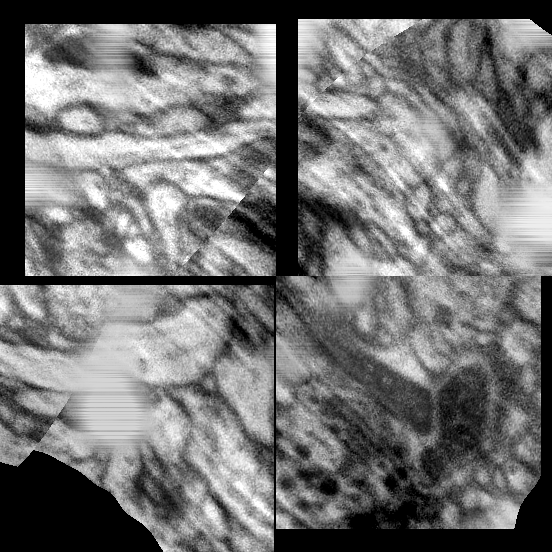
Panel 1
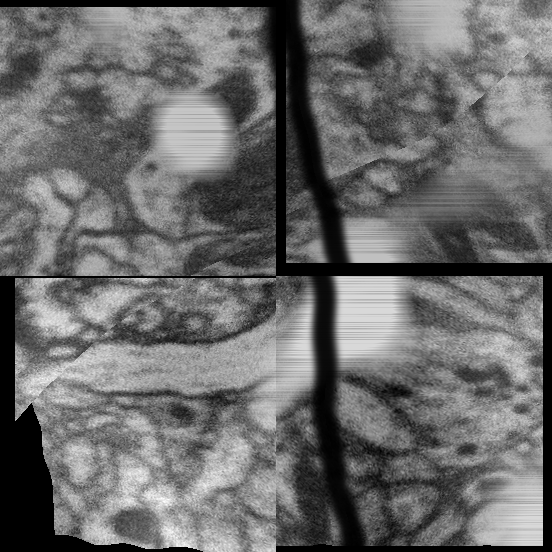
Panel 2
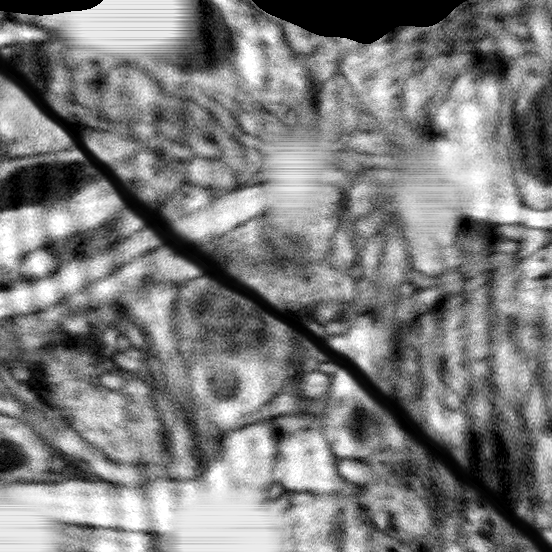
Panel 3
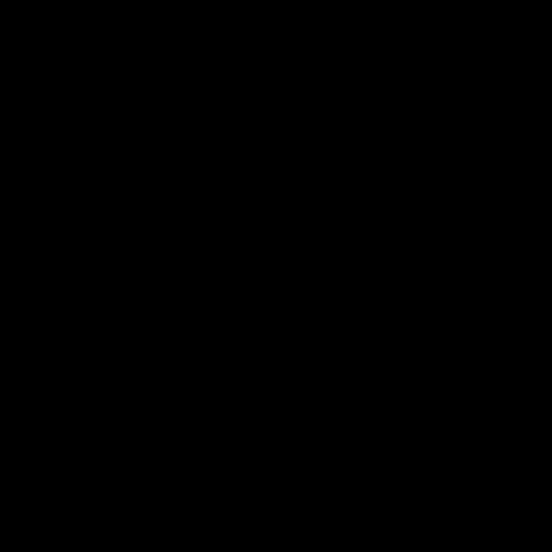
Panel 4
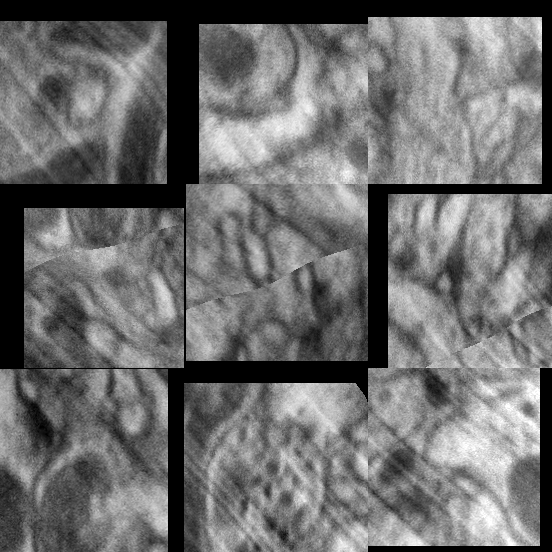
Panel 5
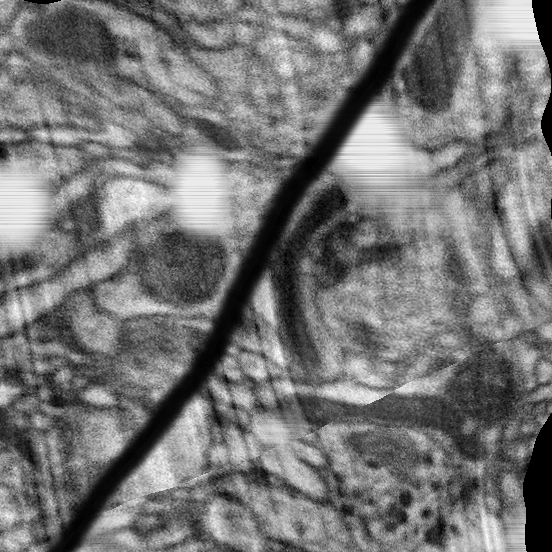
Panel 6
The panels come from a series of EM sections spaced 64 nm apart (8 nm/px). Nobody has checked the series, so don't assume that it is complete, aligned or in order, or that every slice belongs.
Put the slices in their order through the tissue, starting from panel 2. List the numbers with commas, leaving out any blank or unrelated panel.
2, 5, 6, 1, 3

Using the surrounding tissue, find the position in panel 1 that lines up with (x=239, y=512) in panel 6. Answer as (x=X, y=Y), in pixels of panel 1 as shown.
(x=175, y=427)

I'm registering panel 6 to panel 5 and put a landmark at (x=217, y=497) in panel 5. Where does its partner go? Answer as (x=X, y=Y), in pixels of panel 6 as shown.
(x=377, y=436)

